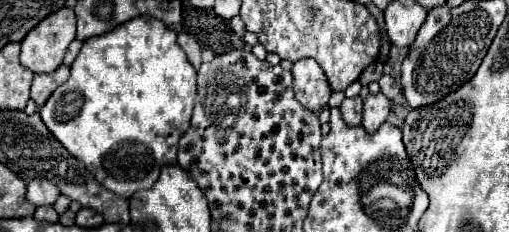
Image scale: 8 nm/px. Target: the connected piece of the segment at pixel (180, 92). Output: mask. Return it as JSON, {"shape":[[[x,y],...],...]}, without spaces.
{"shape":[[[135,17],[113,31],[83,43],[81,53],[71,65],[71,79],[53,91],[39,115],[59,143],[85,163],[103,187],[129,199],[135,191],[151,187],[155,179],[159,179],[163,165],[177,161],[177,143],[189,127],[195,105],[195,75],[197,71],[177,45],[173,29],[155,17]]]}

